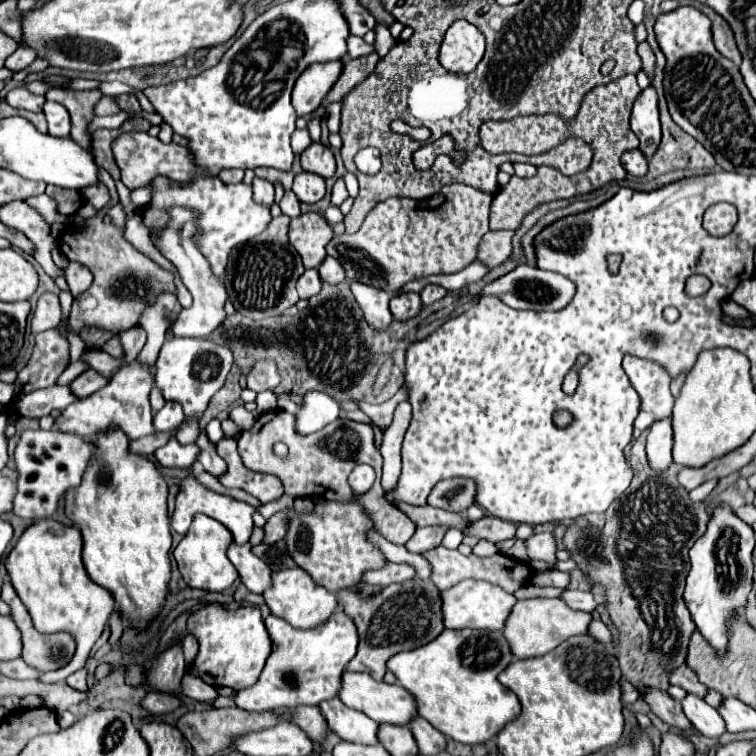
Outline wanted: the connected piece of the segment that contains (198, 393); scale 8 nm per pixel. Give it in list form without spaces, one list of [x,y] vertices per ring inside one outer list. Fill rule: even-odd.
[[[173,337],[173,339],[167,339],[159,351],[159,357],[155,361],[155,385],[161,389],[165,401],[177,401],[181,407],[183,407],[183,413],[191,419],[191,421],[185,421],[179,431],[177,431],[177,441],[183,443],[183,445],[195,443],[201,429],[199,429],[199,419],[201,419],[201,413],[207,409],[209,405],[209,399],[223,387],[225,383],[225,377],[227,373],[231,371],[231,365],[233,365],[233,359],[229,357],[233,355],[227,347],[221,347],[213,341],[207,341],[207,339],[179,339],[179,337]],[[201,355],[217,355],[215,359],[215,365],[211,367],[211,363],[193,363],[193,361]]]

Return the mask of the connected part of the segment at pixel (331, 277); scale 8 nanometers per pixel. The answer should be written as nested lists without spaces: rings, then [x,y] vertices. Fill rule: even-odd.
[[[325,257],[325,261],[319,267],[319,275],[321,275],[323,281],[333,283],[333,285],[347,279],[345,271],[343,271],[343,265],[337,259],[331,259],[331,257]]]

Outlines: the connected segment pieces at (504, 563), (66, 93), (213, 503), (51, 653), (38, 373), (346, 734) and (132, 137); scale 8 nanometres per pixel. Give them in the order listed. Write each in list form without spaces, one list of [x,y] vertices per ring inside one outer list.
[[[443,545],[435,547],[433,551],[425,551],[421,553],[429,565],[431,565],[431,581],[437,585],[437,589],[449,589],[453,587],[455,583],[463,581],[463,579],[481,579],[481,581],[487,581],[487,583],[493,583],[493,585],[499,585],[501,589],[505,589],[507,593],[513,593],[517,591],[519,587],[523,587],[529,579],[529,567],[521,561],[515,561],[511,557],[505,557],[501,553],[493,555],[493,557],[477,557],[477,555],[461,555],[459,551],[455,549],[447,549]]]
[[[51,89],[45,93],[47,101],[61,103],[71,115],[71,139],[91,151],[91,135],[87,133],[87,123],[95,117],[93,107],[103,95],[99,91],[71,91],[71,89]]]
[[[187,475],[187,477],[179,483],[177,507],[175,507],[173,517],[171,517],[171,527],[173,527],[179,535],[185,535],[187,529],[189,529],[189,525],[191,525],[193,515],[195,515],[195,513],[203,513],[203,515],[209,515],[209,517],[217,519],[219,523],[223,523],[223,525],[231,531],[235,543],[243,545],[243,543],[247,543],[249,537],[251,537],[251,529],[253,529],[253,519],[251,519],[251,515],[253,515],[253,511],[255,511],[255,507],[251,507],[251,505],[247,505],[247,503],[241,503],[241,501],[237,501],[237,499],[231,499],[231,497],[227,497],[227,495],[219,495],[219,493],[207,489],[205,485],[201,485],[201,483],[195,479],[195,475]]]
[[[5,581],[5,585],[3,585],[1,599],[11,607],[11,617],[13,617],[13,621],[17,623],[17,627],[21,631],[21,641],[23,641],[21,659],[27,665],[31,665],[37,671],[45,673],[45,671],[61,669],[71,661],[71,657],[75,653],[73,635],[69,635],[65,631],[51,633],[51,635],[39,633],[33,627],[25,605],[17,597],[17,593],[15,593],[15,589],[9,581]]]
[[[49,329],[49,331],[39,333],[35,337],[33,355],[31,355],[27,367],[21,369],[21,373],[19,373],[17,381],[15,381],[15,395],[25,395],[25,393],[31,393],[35,389],[55,385],[55,379],[63,373],[67,361],[69,361],[69,343],[67,343],[67,339],[57,329]]]
[[[339,697],[319,703],[319,709],[327,721],[327,727],[339,739],[361,745],[377,745],[379,723],[375,723],[373,719],[355,709],[349,709],[347,705],[341,703]]]
[[[143,131],[121,133],[111,143],[111,149],[113,149],[115,161],[117,161],[119,169],[121,169],[121,181],[129,189],[143,187],[143,185],[151,183],[159,175],[169,177],[173,181],[183,181],[183,179],[189,179],[195,173],[195,165],[193,165],[193,159],[189,157],[187,147],[175,145],[175,143],[161,143],[157,137],[151,137],[149,133],[143,133]]]

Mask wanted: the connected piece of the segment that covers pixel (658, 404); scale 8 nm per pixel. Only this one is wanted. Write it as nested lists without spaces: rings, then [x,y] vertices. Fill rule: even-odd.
[[[632,355],[624,356],[623,369],[641,397],[635,429],[649,429],[655,421],[669,417],[673,409],[673,395],[669,391],[671,375],[667,375],[667,371],[663,371],[663,367],[659,367],[655,361]]]

